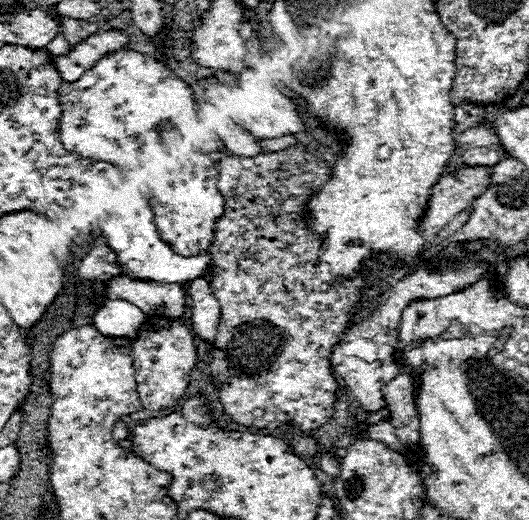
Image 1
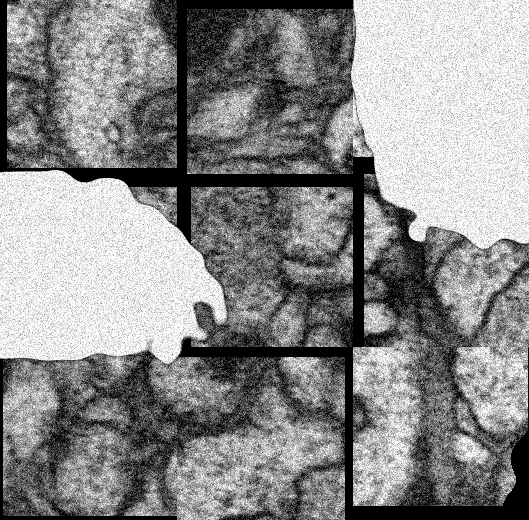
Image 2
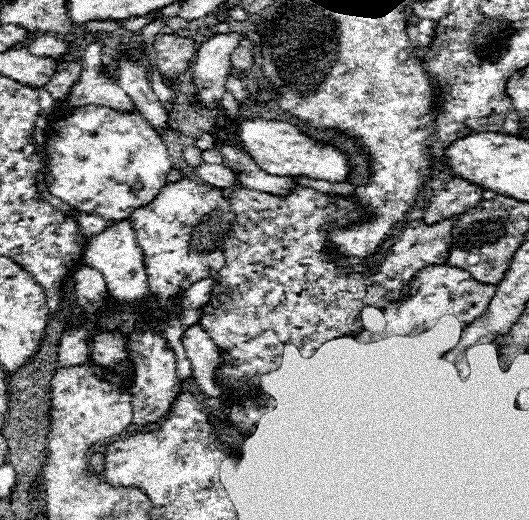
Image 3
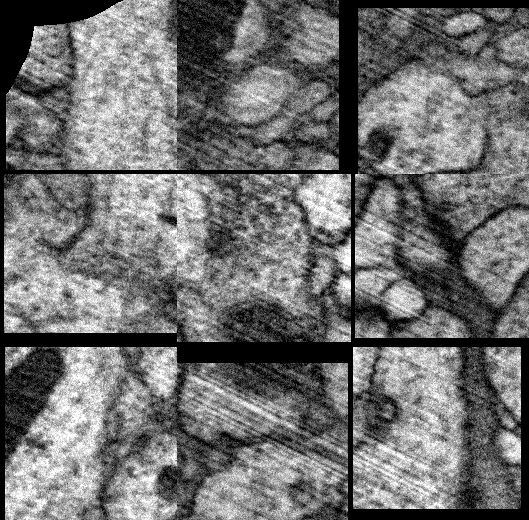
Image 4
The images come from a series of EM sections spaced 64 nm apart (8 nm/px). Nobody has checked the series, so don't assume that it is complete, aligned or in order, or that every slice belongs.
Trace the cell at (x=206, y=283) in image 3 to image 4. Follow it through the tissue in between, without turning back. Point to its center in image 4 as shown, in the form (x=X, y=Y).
(x=374, y=243)

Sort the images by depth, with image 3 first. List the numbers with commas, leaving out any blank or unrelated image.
3, 2, 1, 4

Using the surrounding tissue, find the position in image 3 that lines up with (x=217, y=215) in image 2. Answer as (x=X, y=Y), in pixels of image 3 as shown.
(x=272, y=243)

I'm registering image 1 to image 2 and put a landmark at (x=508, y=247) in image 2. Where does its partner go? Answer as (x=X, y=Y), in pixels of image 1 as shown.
(x=9, y=228)

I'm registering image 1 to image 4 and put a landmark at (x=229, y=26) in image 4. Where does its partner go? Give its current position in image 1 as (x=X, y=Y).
(x=296, y=25)

